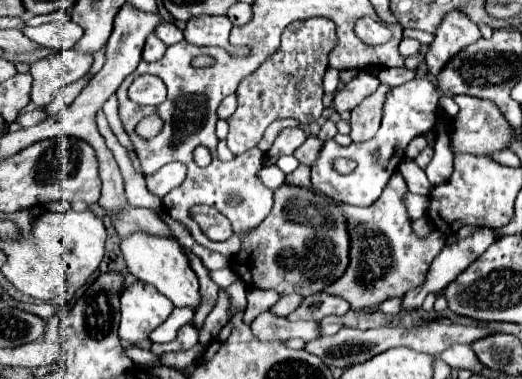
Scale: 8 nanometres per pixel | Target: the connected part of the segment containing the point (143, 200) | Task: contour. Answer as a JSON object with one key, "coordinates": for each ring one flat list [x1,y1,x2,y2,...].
{"coordinates":[[100,110,96,115,96,123,100,134,104,136,106,140,106,146,110,148,110,152,114,154,120,170,122,170,122,178,126,178,126,196,130,200,132,206,142,206,142,208,150,208,150,210,162,210,162,200,156,198,154,194,148,192,146,188,146,182,144,182,144,176,142,174,136,174,130,158,128,158,128,152,124,146,120,146,120,142,116,140,114,132,110,130,108,126,108,120,104,116,104,112]]}

